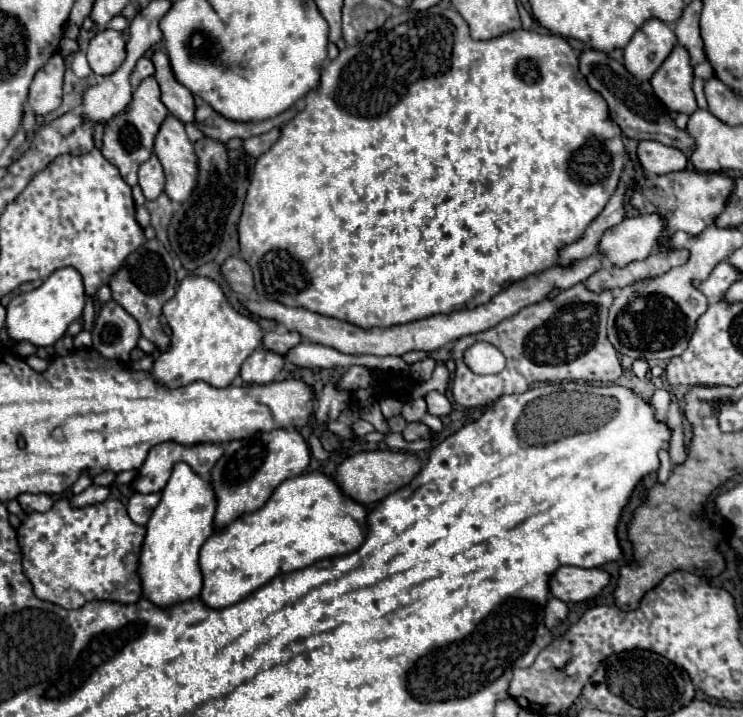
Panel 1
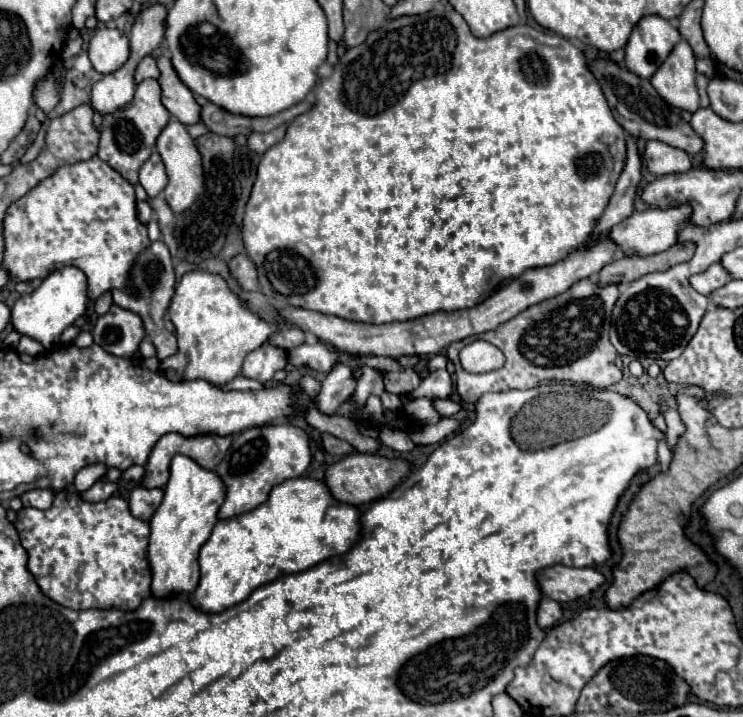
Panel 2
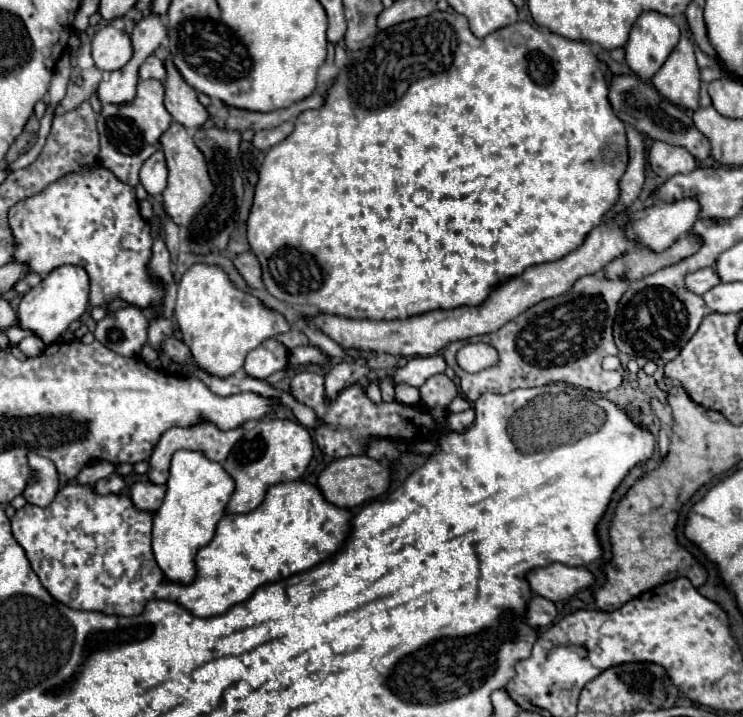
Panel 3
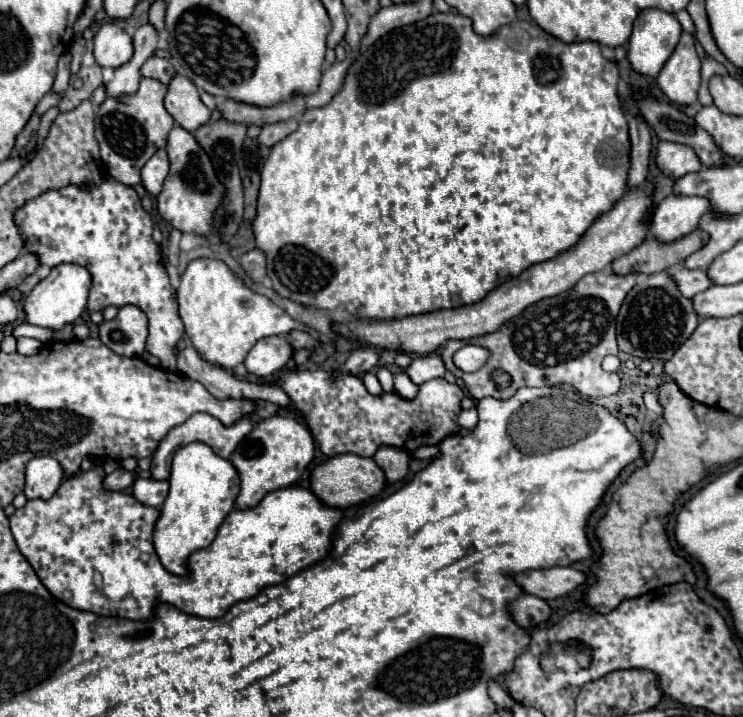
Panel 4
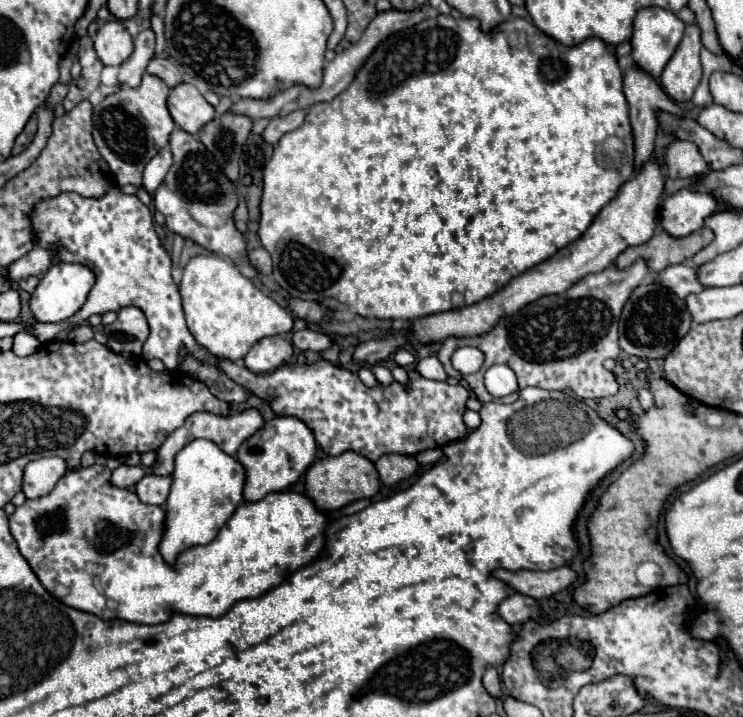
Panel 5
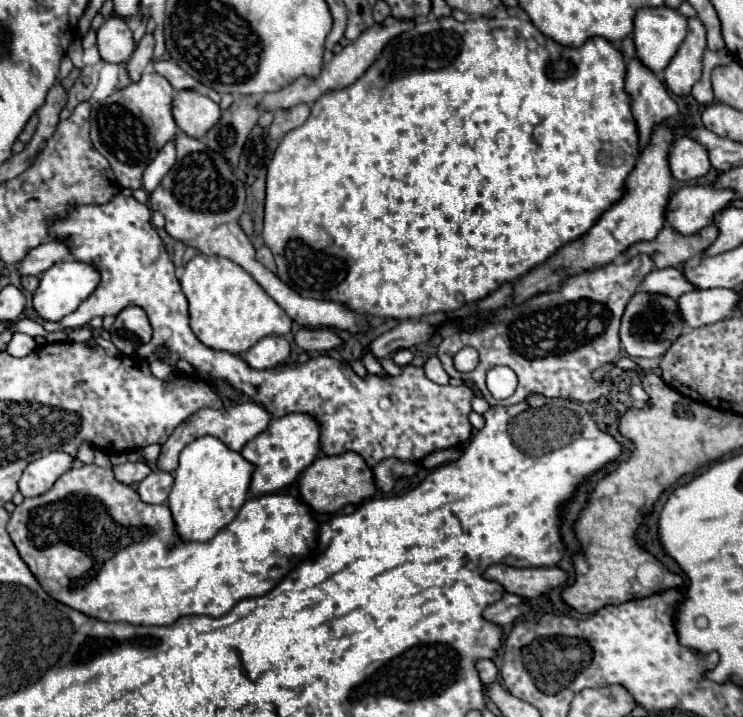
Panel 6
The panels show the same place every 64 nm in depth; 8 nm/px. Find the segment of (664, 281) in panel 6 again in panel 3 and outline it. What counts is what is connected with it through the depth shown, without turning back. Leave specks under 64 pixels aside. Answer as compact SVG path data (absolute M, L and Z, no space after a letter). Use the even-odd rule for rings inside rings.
M702 268L684 276L684 286L688 288L688 292L694 292L694 294L704 294L716 284L720 284L720 278L716 276L714 268Z

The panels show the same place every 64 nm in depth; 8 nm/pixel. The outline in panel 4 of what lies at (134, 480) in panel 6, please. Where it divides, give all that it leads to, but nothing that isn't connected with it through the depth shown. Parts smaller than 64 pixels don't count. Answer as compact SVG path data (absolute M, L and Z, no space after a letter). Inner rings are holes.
M118 468L118 470L114 470L112 474L108 474L108 476L104 478L104 486L106 486L108 490L124 490L124 488L132 486L136 478L138 478L136 472L128 472L128 470L124 470L124 468Z

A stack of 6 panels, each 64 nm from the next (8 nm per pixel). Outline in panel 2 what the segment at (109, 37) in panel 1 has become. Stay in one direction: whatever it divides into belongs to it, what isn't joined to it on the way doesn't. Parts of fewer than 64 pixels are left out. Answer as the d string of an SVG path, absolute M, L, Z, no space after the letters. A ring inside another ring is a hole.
M100 28L90 40L88 56L100 74L116 72L130 56L128 38L116 28Z

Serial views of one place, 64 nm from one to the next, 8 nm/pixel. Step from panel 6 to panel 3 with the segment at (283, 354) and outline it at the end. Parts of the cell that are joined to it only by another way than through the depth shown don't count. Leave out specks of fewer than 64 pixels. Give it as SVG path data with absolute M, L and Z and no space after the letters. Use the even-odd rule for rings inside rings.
M268 338L258 348L248 352L244 370L252 378L266 380L274 372L284 370L286 364L288 364L288 348L284 348L284 344L280 344L276 338Z

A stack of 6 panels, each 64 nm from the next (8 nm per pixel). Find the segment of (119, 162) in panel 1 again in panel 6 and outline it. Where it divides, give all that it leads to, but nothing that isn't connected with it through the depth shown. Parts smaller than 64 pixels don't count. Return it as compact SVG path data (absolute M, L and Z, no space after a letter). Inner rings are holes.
M144 72L138 82L114 92L106 100L94 104L90 114L90 136L94 148L110 162L118 184L130 190L142 188L142 174L156 158L158 150L178 134L172 116L172 98L176 90L156 72Z

